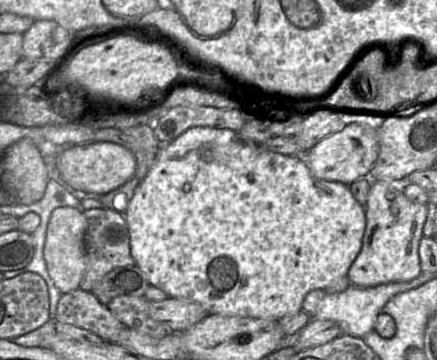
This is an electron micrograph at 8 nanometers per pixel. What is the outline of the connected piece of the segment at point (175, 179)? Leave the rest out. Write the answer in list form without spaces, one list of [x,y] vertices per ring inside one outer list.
[[[211,127],[189,128],[173,141],[162,144],[154,164],[123,213],[129,230],[131,255],[149,285],[162,289],[168,297],[197,302],[210,314],[279,320],[302,310],[308,292],[325,289],[333,280],[348,274],[362,248],[366,228],[365,207],[355,199],[348,185],[314,177],[304,157],[274,153],[260,145],[244,141],[230,129]]]

